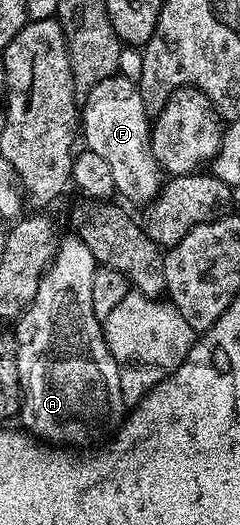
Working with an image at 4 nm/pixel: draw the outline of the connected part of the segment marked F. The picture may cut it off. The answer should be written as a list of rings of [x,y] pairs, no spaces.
[[[113,76],[102,80],[87,91],[88,99],[83,99],[82,109],[78,114],[78,130],[84,133],[83,145],[89,150],[98,152],[106,164],[110,164],[110,173],[114,175],[116,194],[129,198],[132,202],[147,204],[160,193],[162,189],[162,171],[152,155],[150,145],[150,114],[144,109],[144,101],[140,95],[140,87],[133,79],[123,76]]]

